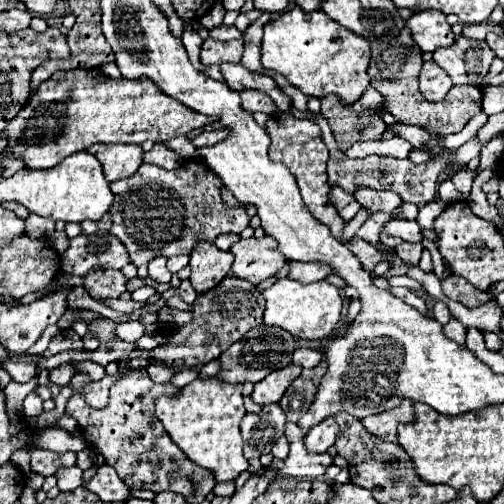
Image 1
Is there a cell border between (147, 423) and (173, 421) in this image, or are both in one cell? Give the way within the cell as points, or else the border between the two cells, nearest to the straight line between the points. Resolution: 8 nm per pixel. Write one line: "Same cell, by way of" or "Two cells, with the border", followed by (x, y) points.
Two cells, with the border (173, 394), (171, 396), (161, 395), (155, 401), (153, 413), (158, 417), (161, 425), (164, 425), (165, 433), (168, 433), (169, 437), (180, 448)

